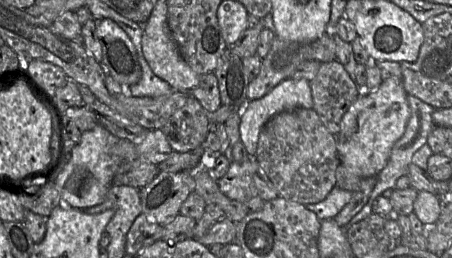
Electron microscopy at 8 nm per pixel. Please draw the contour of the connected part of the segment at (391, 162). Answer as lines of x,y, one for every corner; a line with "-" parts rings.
408,94
407,100
411,115
407,123
406,130
403,136
393,146
387,164
378,174
376,184
370,195
370,201
375,201
388,189
395,189
397,180
401,176
407,174
411,163
426,171
428,159
432,154
434,154
432,149
426,143
429,134
436,126
432,119
432,115
436,108
410,94

